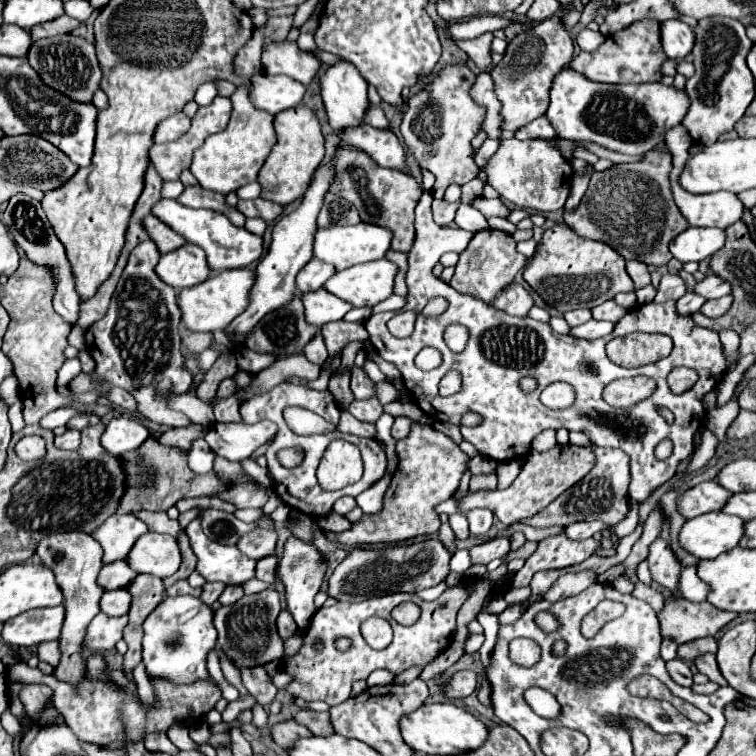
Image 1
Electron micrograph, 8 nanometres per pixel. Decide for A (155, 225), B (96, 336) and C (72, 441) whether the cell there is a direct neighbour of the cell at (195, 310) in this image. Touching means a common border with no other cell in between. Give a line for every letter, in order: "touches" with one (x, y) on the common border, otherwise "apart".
A: apart
B: touches (178, 308)
C: apart

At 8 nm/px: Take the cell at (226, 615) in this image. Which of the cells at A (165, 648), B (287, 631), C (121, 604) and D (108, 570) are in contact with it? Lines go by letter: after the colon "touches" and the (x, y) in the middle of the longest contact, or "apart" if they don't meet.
A: touches (215, 628)
B: touches (276, 626)
C: apart
D: apart

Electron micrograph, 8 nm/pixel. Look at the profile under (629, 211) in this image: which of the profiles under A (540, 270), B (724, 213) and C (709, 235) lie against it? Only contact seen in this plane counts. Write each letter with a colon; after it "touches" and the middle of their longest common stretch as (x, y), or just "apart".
A: touches (594, 240)
B: touches (677, 206)
C: touches (670, 242)

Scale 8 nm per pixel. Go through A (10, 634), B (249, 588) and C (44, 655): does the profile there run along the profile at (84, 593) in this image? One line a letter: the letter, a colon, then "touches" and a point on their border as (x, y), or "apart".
A: touches (63, 622)
B: apart
C: touches (61, 653)

